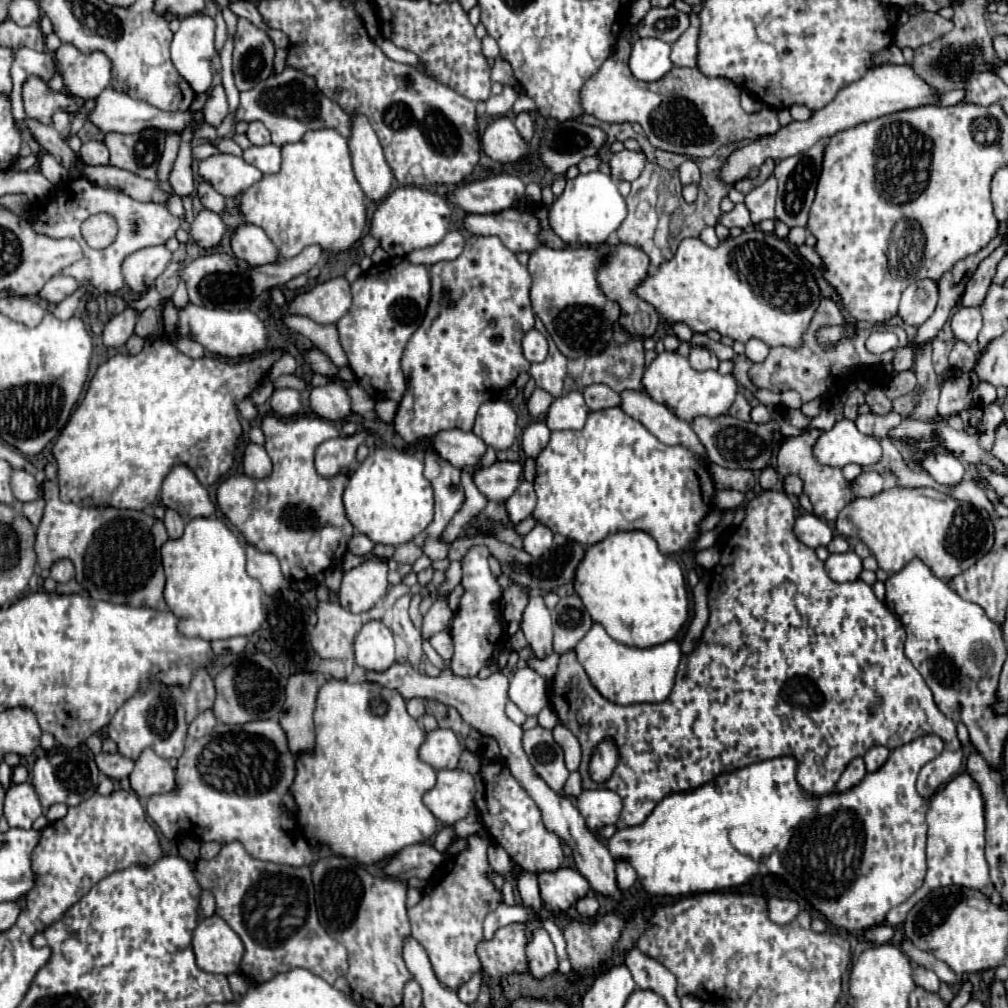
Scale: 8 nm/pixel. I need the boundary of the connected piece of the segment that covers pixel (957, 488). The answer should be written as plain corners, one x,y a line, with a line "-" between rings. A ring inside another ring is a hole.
962,479
958,485
954,485
948,493
952,499
958,499
958,501
968,501
972,503
974,507
982,507
982,509
988,509
992,513
992,503
990,499
986,497
986,493
972,481
972,479

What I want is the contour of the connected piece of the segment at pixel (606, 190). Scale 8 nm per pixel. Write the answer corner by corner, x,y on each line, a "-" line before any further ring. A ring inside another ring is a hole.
600,171
586,175
580,173
576,179
568,179
564,193
556,199
556,203
552,203
548,219
554,233
568,245
604,243
626,219
626,201
618,193
618,187
610,175
604,175

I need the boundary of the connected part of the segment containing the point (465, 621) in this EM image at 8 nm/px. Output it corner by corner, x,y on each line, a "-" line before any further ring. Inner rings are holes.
484,545
470,547
470,551
462,559
462,585
464,595
460,599
460,609
452,621
452,639
454,639
454,657
452,657
452,673
454,675
478,675
482,667
488,665
492,655
500,649
502,641
502,619
498,611
500,585
488,567
488,549

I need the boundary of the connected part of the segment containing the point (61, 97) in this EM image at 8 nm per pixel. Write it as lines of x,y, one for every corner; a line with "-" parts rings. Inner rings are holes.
30,75
26,83
22,85
22,99
24,99
24,109
30,119
36,119
44,125
52,123
52,113
58,109
64,111
74,111
76,109
76,99
66,95
66,93
52,93
42,79
36,75

